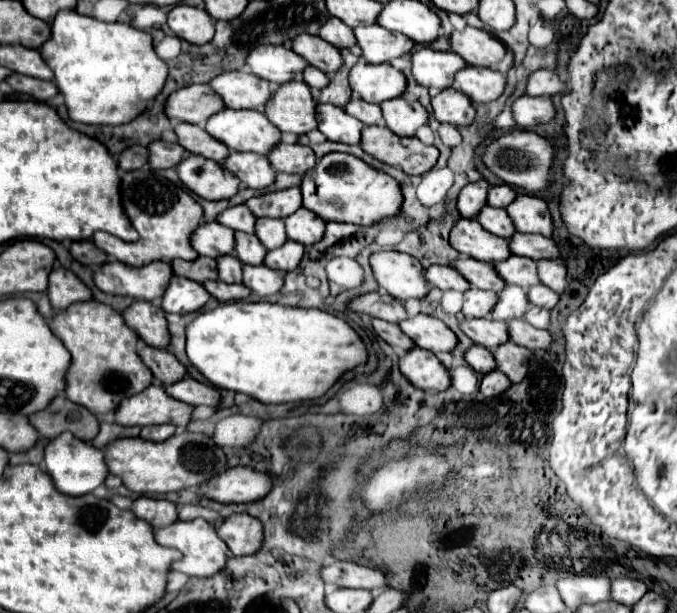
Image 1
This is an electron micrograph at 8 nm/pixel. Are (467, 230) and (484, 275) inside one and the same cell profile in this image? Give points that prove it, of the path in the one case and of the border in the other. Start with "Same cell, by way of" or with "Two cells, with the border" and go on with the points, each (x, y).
Two cells, with the border (459, 255), (464, 255), (467, 257), (470, 256), (470, 258), (473, 258), (474, 260), (479, 260), (480, 262), (494, 263)

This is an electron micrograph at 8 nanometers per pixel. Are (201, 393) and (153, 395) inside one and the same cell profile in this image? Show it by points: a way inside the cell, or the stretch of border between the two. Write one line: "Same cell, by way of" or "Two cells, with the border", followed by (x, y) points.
Two cells, with the border (163, 386), (164, 390), (172, 398), (195, 407)

